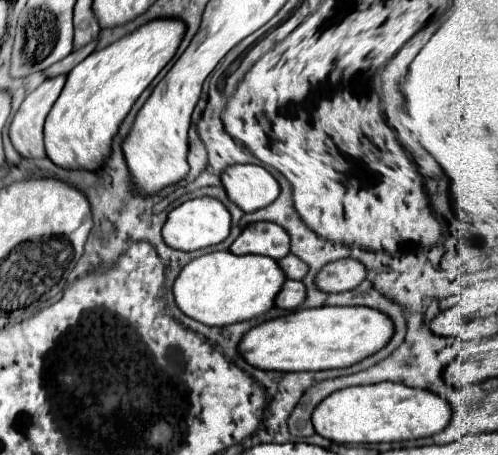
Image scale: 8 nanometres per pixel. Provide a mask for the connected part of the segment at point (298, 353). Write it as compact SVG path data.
M317 307L297 309L285 317L265 321L239 343L239 351L247 363L265 371L321 371L351 367L365 357L383 349L395 333L391 317L373 307Z

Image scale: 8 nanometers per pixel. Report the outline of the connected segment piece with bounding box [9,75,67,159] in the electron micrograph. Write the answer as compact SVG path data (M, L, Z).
M59 75L53 79L47 79L43 85L39 85L19 107L11 121L11 141L13 147L23 157L45 157L45 145L43 145L43 125L47 119L47 113L51 111L51 105L59 99L59 93L63 91L67 75Z

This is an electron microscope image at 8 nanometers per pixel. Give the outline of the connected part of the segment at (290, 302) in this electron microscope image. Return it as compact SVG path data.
M289 279L283 285L281 293L279 293L277 307L281 307L281 309L295 309L295 307L299 307L305 301L305 297L307 297L307 287L303 285L303 281Z

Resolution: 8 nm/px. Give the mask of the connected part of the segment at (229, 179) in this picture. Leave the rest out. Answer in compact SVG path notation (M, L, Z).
M231 165L221 181L229 199L245 213L271 205L281 193L279 181L261 165Z

